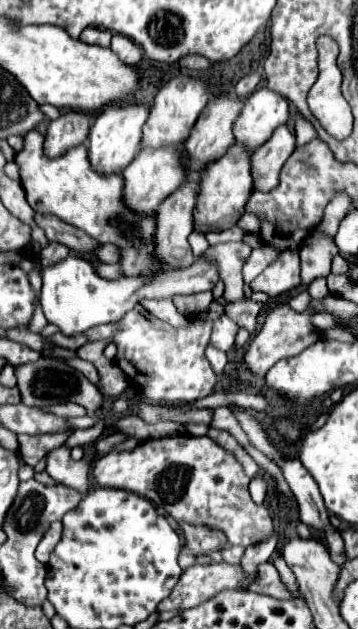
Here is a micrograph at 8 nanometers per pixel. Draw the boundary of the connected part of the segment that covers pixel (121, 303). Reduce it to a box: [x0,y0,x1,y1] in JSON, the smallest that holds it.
[41,254,219,336]

